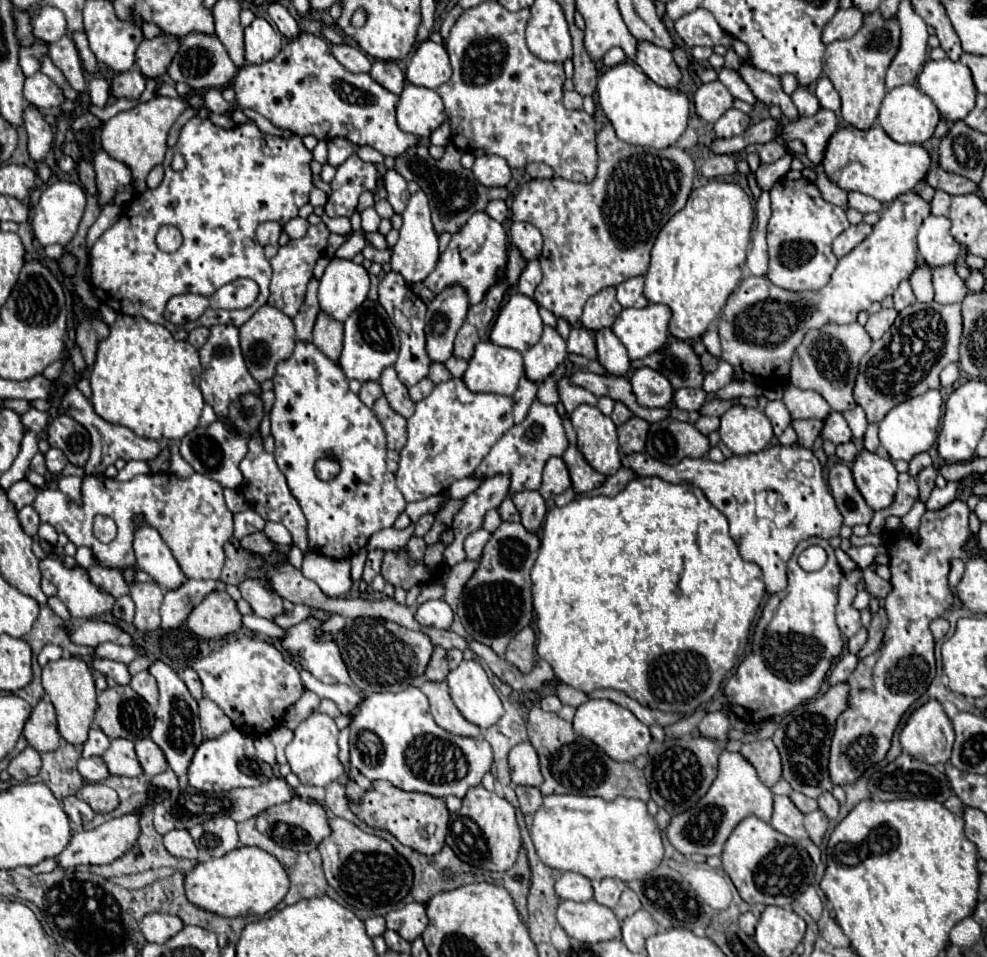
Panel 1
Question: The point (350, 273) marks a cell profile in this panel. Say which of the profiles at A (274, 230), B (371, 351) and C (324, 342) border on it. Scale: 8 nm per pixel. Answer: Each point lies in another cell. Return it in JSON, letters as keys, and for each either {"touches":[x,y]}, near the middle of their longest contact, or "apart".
{"A":"apart","B":{"touches":[355,308]},"C":{"touches":[331,316]}}

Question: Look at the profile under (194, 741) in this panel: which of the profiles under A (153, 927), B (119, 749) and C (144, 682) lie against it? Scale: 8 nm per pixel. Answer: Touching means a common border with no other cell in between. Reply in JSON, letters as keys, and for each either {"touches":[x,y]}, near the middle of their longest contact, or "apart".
{"A":"apart","B":"apart","C":{"touches":[156,686]}}

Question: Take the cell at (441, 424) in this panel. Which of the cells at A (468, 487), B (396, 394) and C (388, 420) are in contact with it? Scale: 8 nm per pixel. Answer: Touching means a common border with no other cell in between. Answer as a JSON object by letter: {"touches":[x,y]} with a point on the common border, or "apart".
{"A":{"touches":[457,480]},"B":{"touches":[412,413]},"C":{"touches":[407,436]}}

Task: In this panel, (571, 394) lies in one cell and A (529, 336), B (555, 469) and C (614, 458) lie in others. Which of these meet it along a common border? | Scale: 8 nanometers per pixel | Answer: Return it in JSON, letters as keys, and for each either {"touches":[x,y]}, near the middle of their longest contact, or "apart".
{"A":"apart","B":"apart","C":{"touches":[583,404]}}

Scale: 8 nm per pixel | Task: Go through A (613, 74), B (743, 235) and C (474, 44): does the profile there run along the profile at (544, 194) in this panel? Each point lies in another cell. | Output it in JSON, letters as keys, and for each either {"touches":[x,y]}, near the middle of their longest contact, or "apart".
{"A":{"touches":[635,144]},"B":{"touches":[663,226]},"C":{"touches":[596,169]}}

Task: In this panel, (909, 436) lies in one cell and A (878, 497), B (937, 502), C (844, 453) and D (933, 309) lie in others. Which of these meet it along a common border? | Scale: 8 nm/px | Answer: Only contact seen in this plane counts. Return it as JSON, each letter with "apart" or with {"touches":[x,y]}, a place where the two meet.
{"A":{"touches":[889,457]},"B":"apart","C":"apart","D":{"touches":[909,398]}}

